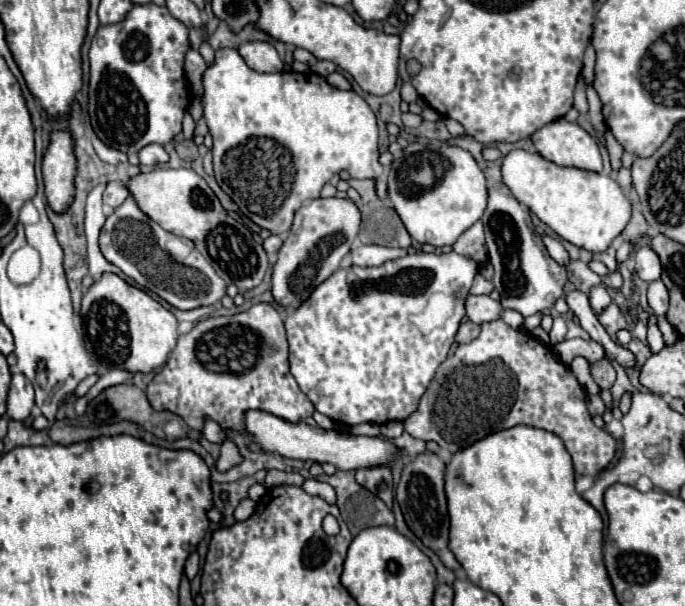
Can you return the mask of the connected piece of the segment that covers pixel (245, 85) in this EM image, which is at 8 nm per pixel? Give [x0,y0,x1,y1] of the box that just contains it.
[203,49,383,233]

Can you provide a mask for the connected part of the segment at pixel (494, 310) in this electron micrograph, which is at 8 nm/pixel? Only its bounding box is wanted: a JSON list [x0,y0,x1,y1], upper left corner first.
[465,295,501,323]

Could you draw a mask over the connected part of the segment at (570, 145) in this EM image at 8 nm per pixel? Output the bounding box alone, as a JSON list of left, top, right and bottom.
[531,119,603,171]

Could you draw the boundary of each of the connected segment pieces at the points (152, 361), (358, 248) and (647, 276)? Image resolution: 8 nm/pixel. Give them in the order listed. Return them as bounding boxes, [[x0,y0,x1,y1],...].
[[81,273,179,373],[351,245,409,267],[635,245,661,283]]

